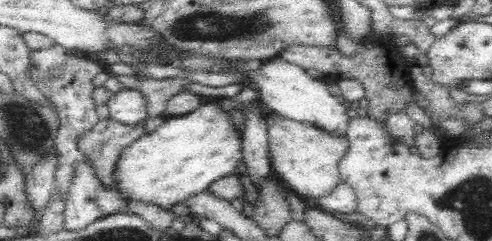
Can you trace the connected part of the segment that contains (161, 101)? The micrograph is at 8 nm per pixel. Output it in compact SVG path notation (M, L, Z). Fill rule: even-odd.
M142 77L137 89L147 95L146 113L148 118L164 117L164 112L169 99L191 84L190 80L181 79L147 79Z

